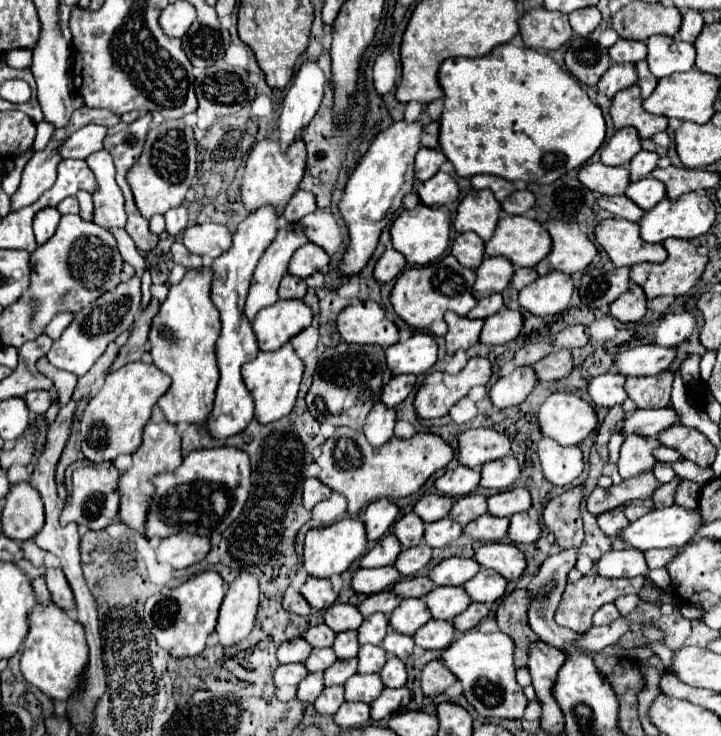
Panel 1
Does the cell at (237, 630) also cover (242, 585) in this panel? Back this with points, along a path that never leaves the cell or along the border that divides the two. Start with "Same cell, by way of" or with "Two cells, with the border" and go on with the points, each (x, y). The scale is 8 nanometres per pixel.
Same cell, by way of (247, 610)

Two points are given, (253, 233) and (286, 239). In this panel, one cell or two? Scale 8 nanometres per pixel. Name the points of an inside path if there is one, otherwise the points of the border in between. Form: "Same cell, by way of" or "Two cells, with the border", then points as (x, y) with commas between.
Two cells, with the border (245, 313), (245, 302), (256, 265), (258, 265), (258, 261), (262, 258), (264, 251), (276, 238), (279, 231), (279, 220), (282, 215)

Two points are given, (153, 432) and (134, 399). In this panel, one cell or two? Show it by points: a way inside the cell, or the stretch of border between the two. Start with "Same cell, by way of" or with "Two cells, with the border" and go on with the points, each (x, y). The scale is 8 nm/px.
Two cells, with the border (132, 454), (142, 444), (142, 431), (146, 423), (151, 420)

